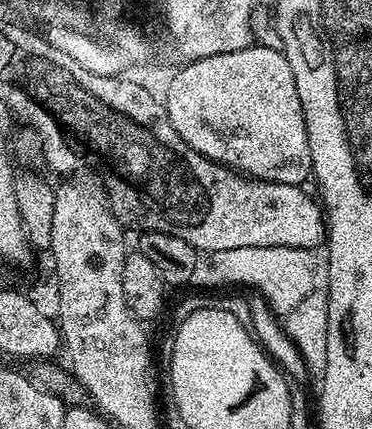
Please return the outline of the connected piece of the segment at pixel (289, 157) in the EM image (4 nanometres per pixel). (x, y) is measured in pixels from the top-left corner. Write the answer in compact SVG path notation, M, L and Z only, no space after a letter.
M253 43L249 48L238 51L228 51L226 54L212 55L210 58L202 58L199 61L192 62L191 65L184 66L177 70L174 81L174 97L178 100L178 105L190 117L195 117L198 121L203 121L208 128L214 133L219 133L222 136L222 141L242 160L241 168L249 171L249 174L261 181L280 181L289 185L302 185L309 182L312 177L314 164L312 163L312 155L310 154L310 139L306 130L306 119L302 114L302 103L300 95L296 89L296 79L292 75L292 67L288 63L285 53L281 48L274 47L269 49L266 45Z

